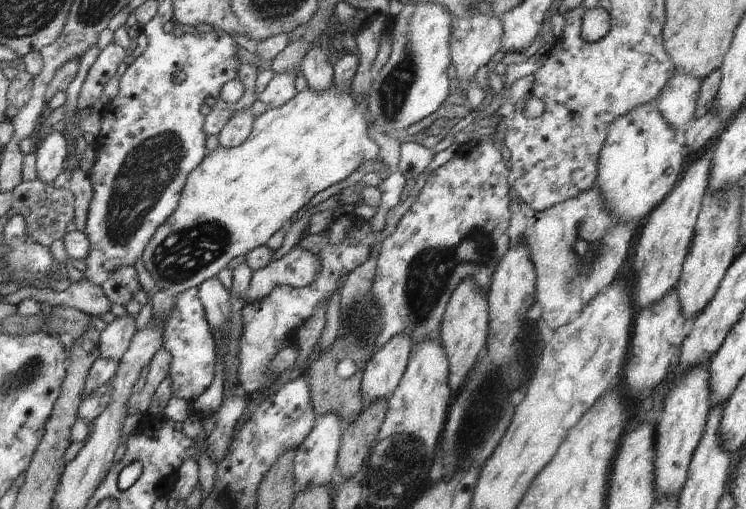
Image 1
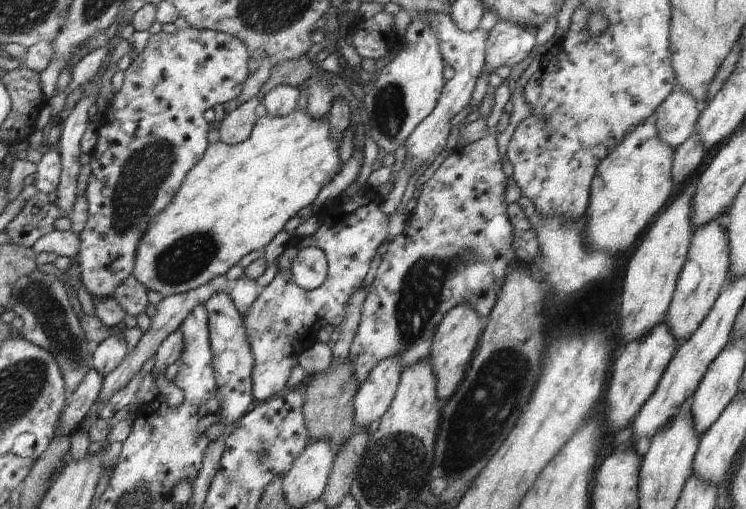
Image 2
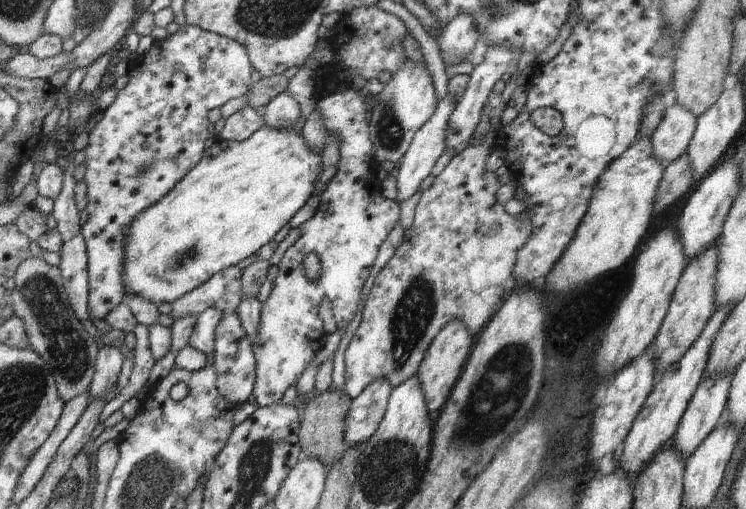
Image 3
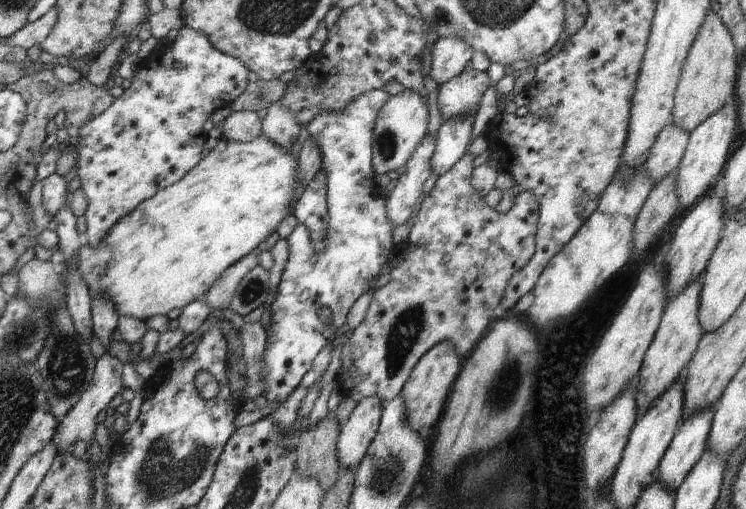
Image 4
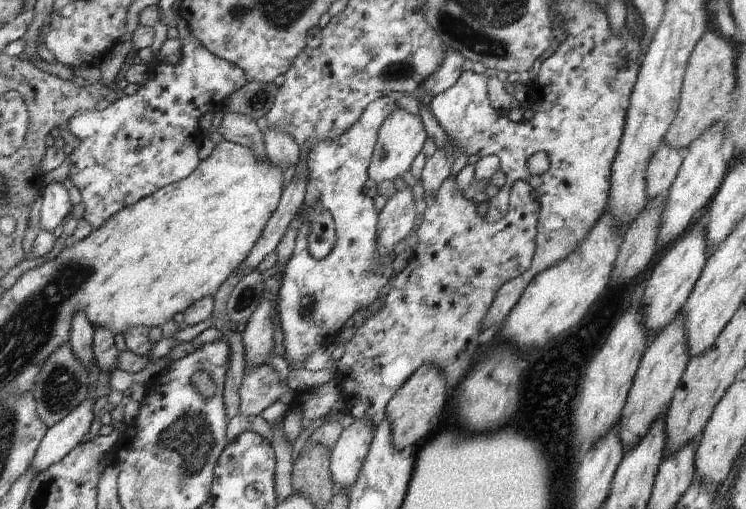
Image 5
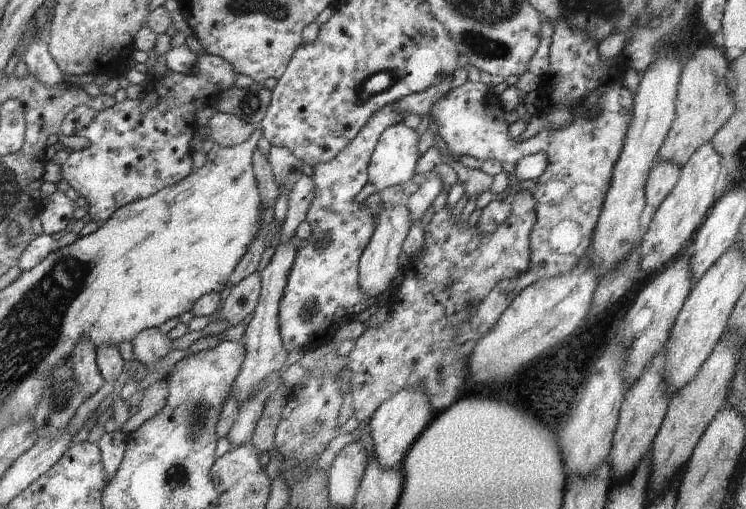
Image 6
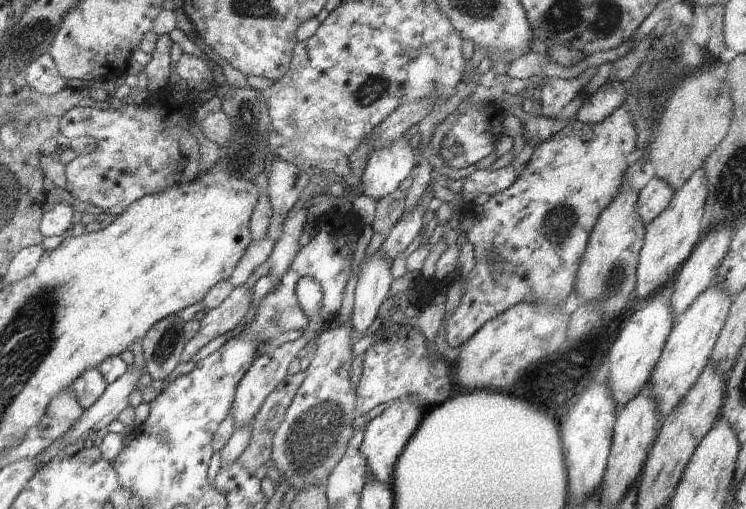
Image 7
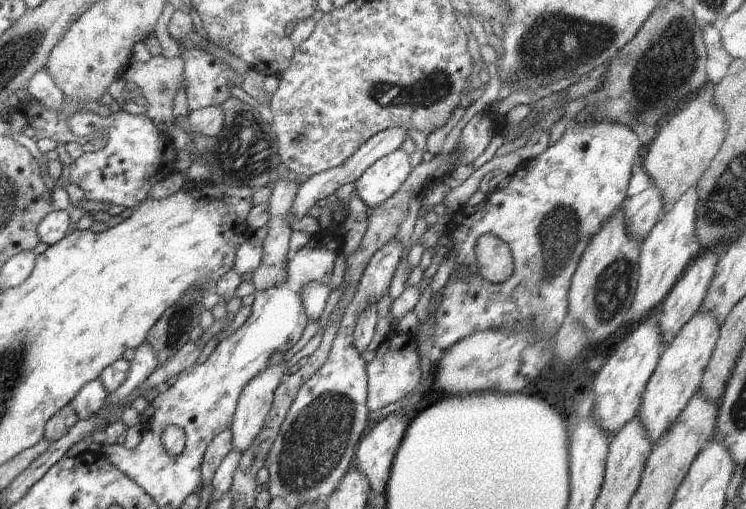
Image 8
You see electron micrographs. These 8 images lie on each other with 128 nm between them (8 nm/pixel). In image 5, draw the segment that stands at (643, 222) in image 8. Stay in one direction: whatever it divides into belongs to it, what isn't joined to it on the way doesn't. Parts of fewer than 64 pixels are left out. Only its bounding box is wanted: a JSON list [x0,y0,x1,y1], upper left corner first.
[645,142,684,201]

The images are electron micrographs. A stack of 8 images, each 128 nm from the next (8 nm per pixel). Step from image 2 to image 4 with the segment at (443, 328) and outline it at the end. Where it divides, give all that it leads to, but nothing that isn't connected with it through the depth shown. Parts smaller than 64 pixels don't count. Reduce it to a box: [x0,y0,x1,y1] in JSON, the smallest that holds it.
[400,341,462,433]

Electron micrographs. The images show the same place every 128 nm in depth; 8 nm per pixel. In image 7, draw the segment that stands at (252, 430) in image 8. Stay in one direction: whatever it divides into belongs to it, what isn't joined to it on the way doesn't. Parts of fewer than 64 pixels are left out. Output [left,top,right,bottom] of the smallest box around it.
[230,277,325,429]

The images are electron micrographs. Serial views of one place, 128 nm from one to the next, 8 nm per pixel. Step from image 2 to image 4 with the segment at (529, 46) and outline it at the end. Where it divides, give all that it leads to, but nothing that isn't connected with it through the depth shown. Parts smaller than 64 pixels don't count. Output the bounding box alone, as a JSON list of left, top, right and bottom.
[429,117,474,176]

